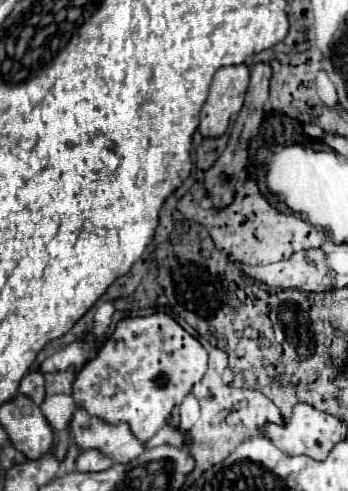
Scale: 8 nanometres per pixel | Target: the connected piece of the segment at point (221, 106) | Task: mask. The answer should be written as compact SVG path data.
M245 63L221 67L215 73L209 97L201 109L199 131L203 137L217 137L225 133L231 113L243 107L247 87L249 87L249 67Z

